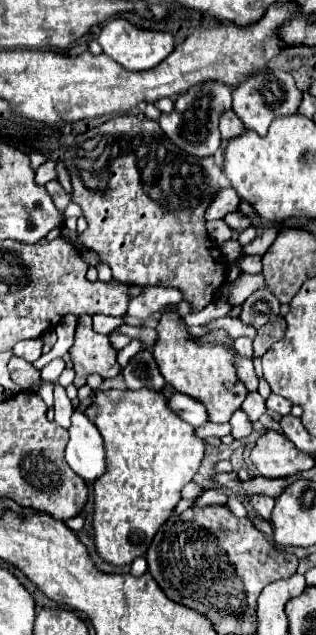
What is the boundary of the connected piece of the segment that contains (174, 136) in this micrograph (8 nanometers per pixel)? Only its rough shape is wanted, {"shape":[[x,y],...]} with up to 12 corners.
{"shape":[[214,80],[180,94],[160,116],[166,136],[192,156],[220,148],[218,120],[232,88]]}

